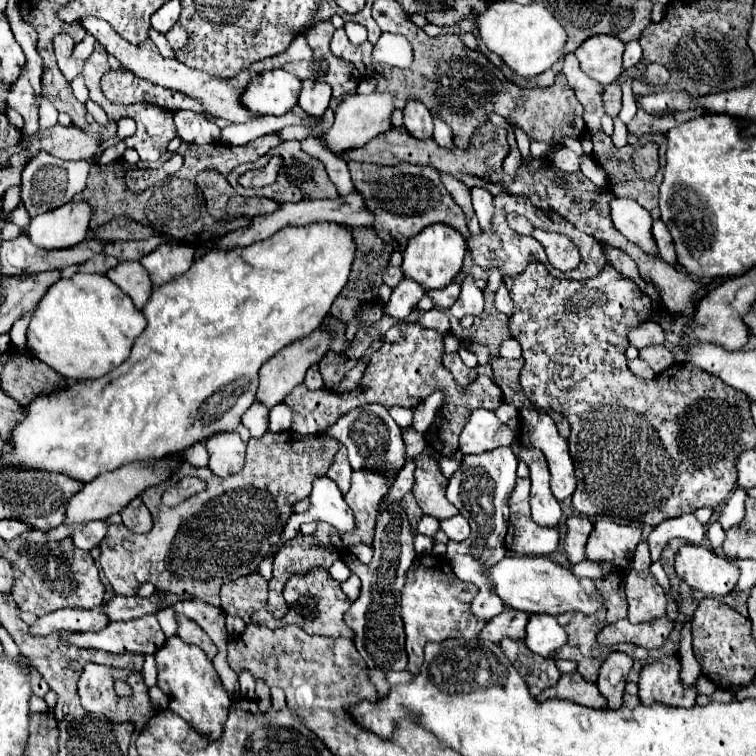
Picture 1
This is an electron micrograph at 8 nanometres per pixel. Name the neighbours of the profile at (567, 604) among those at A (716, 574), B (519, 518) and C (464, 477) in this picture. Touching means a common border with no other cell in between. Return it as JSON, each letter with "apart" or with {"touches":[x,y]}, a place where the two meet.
{"A":"apart","B":{"touches":[535,555]},"C":{"touches":[491,583]}}

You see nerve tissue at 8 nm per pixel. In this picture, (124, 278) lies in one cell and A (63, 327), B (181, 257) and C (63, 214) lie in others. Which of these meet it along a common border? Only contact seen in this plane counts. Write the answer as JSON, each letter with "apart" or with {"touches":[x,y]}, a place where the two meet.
{"A":{"touches":[124,292]},"B":{"touches":[147,272]},"C":"apart"}

